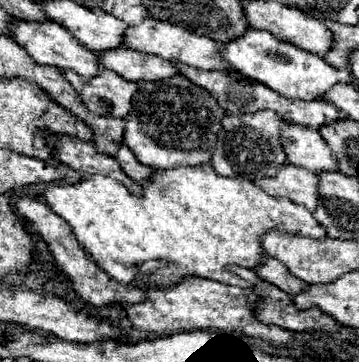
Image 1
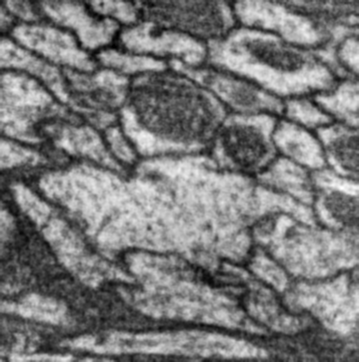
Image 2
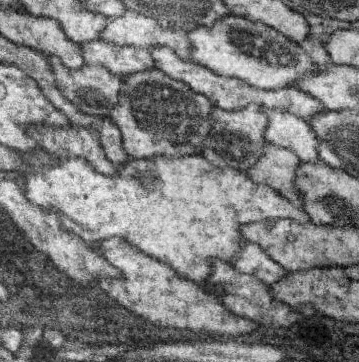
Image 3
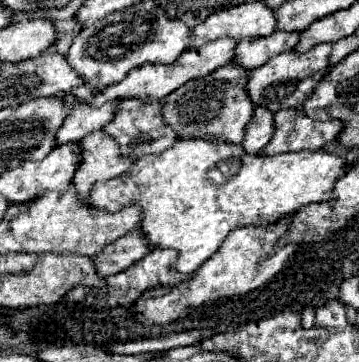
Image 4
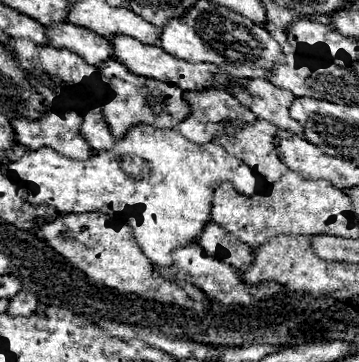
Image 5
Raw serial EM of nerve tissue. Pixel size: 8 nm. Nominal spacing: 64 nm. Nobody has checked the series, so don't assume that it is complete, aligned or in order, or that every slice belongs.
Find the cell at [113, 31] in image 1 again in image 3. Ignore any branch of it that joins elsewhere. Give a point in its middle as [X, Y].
[79, 24]

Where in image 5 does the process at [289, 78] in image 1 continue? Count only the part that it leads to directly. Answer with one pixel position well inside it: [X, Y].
[211, 34]

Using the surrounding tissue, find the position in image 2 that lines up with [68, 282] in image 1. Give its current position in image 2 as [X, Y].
[70, 276]

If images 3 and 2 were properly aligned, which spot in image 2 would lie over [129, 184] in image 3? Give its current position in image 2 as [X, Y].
[130, 177]

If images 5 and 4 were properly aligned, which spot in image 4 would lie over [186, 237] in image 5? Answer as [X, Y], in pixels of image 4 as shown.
[175, 236]

